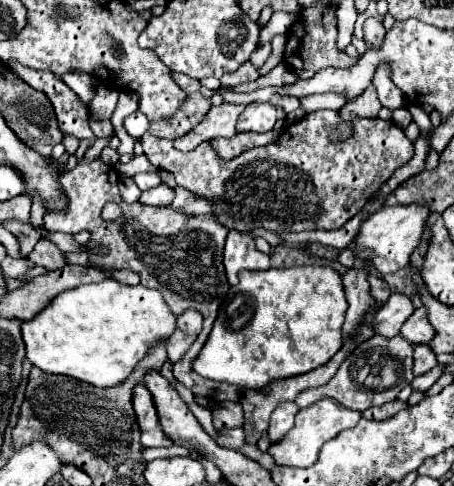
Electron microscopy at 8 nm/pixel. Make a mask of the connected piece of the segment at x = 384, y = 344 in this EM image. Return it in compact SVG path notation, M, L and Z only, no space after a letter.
M373 335L371 339L367 339L355 347L355 351L341 363L339 371L335 373L335 377L327 385L299 393L295 403L303 409L323 397L331 397L347 409L365 411L373 405L383 405L387 401L393 401L397 397L397 393L413 381L413 373L411 373L413 353L411 353L411 349L413 349L413 345L407 343L401 335L393 337L391 341L383 341L383 337Z

